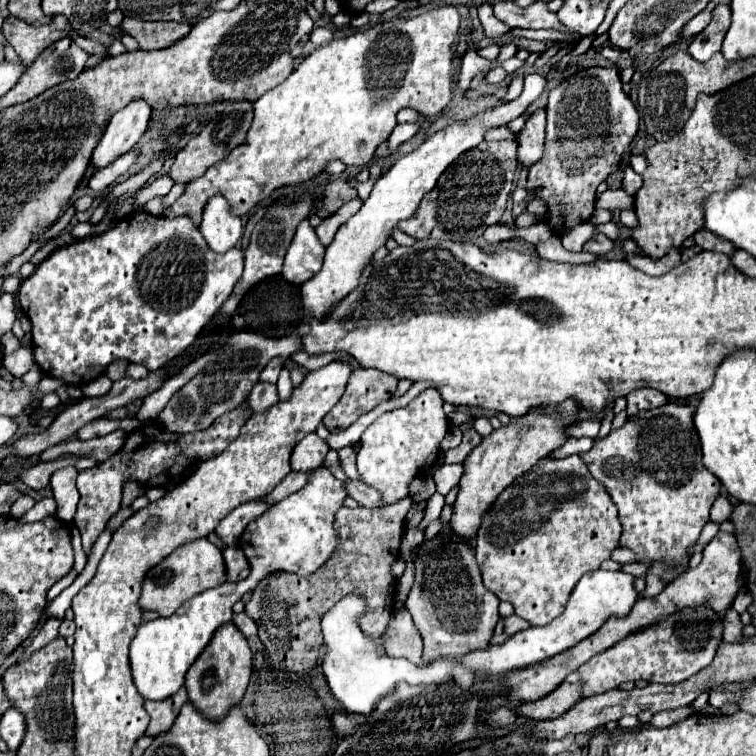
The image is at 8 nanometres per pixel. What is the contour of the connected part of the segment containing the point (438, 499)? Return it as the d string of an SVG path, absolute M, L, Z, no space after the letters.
M434 494L430 500L428 500L428 506L426 506L426 514L420 523L420 528L425 529L432 520L436 520L442 512L442 506L444 506L444 496L442 494Z

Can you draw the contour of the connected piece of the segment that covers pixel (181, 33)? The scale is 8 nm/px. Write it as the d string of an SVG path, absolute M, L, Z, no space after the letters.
M124 18L122 30L138 40L140 50L162 50L182 40L192 28L182 22L144 22L138 18Z

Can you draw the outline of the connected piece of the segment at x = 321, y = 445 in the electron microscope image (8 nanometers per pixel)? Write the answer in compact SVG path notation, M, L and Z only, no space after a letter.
M316 432L308 434L304 440L296 444L292 452L292 470L308 472L308 470L318 468L324 462L328 450L330 446Z

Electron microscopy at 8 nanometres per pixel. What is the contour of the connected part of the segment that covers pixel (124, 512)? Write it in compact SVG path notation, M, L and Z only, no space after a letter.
M131 507L121 508L109 521L106 525L106 530L113 533L115 532L122 523L133 515L133 510Z

